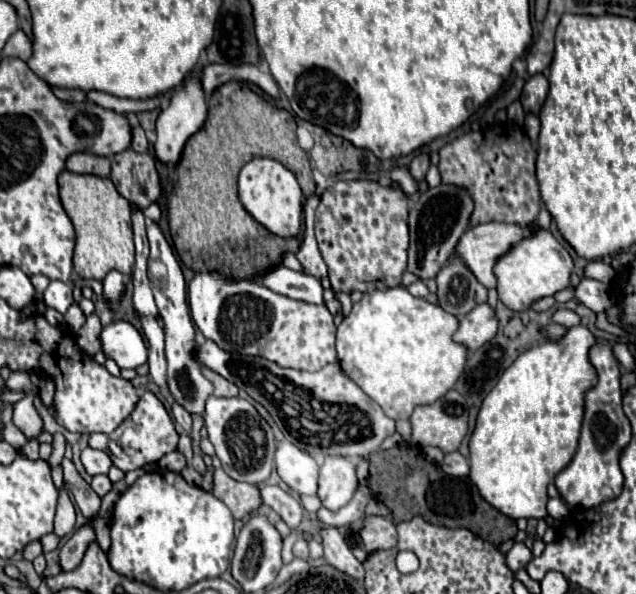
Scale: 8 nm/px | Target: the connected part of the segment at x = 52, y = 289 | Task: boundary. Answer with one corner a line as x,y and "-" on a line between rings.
51,280
47,290
43,292
43,300
49,308
65,314
67,308
75,302
73,300
73,294
71,294
71,286
65,284
65,282
59,282
59,280

